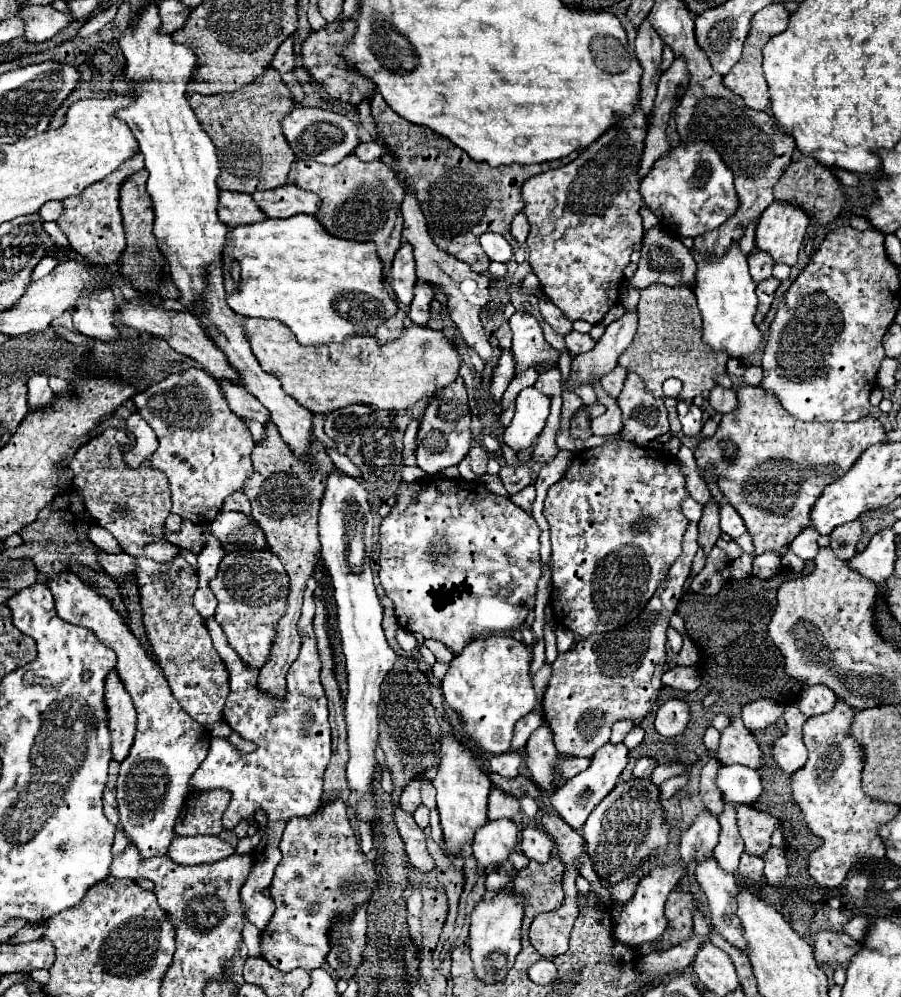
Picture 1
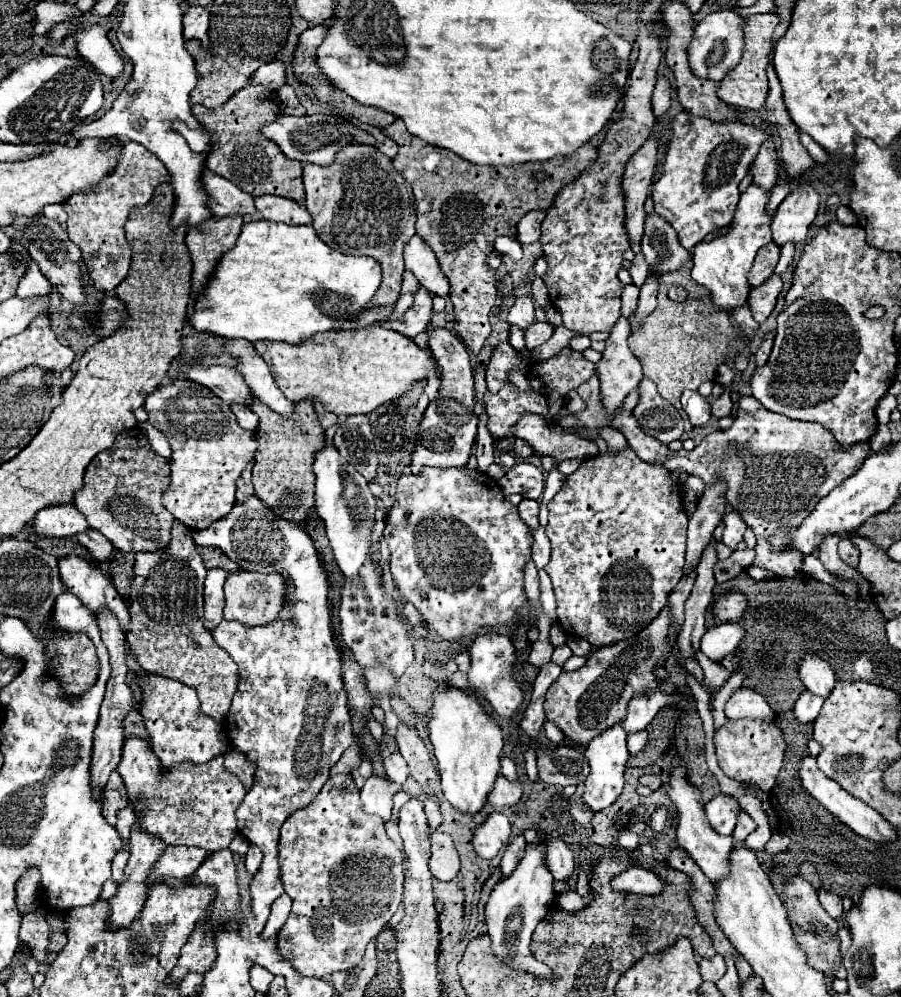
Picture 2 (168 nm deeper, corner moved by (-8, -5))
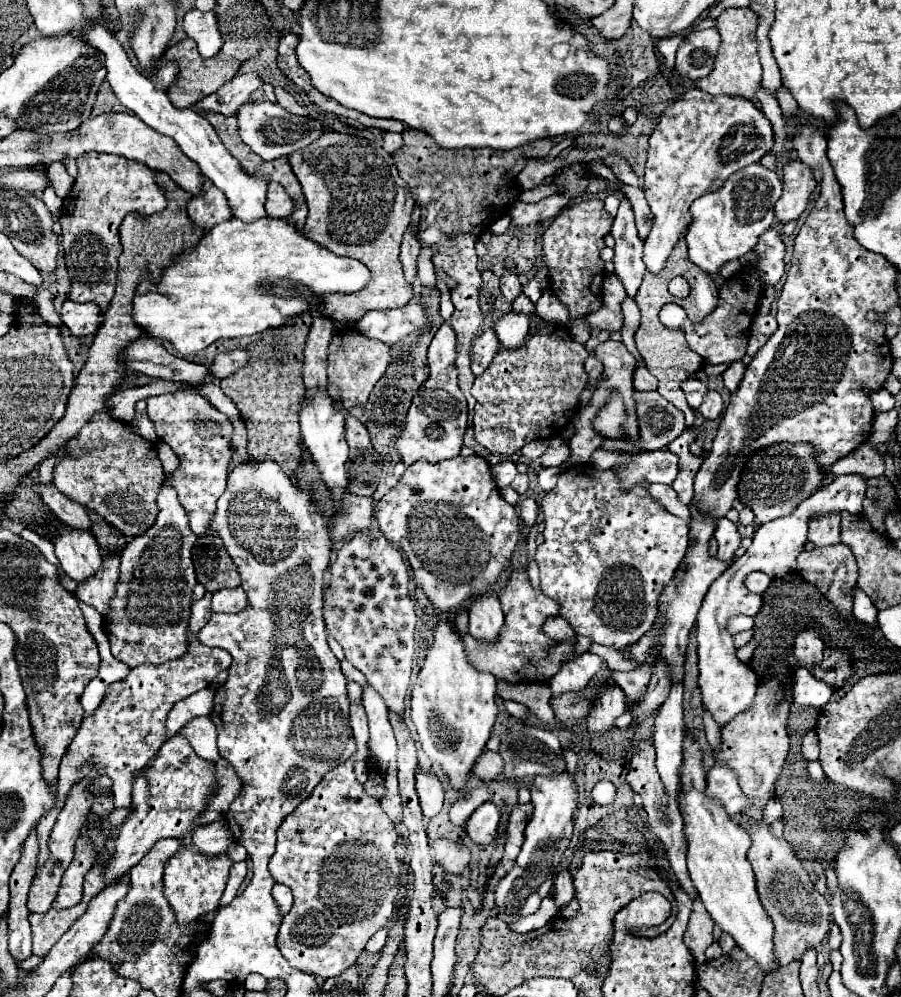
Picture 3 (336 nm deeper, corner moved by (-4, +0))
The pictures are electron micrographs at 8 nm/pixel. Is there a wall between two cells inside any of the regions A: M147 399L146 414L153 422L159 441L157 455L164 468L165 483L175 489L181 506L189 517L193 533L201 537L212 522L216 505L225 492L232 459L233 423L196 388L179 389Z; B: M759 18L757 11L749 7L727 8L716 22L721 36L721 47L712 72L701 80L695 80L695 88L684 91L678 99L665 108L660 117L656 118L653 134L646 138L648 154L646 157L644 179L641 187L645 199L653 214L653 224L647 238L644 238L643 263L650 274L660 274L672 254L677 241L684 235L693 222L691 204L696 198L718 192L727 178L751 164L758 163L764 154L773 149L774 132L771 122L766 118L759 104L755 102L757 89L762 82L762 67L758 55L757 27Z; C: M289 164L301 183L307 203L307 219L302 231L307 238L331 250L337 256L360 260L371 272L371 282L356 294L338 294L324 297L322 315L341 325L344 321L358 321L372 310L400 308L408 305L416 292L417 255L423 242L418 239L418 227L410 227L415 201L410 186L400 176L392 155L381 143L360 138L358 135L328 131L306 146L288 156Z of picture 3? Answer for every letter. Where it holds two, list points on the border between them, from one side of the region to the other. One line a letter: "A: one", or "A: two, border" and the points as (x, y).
A: two, border (159, 440), (164, 441), (170, 447), (177, 459), (176, 467), (167, 476)
B: two, border (695, 87), (711, 94), (734, 94), (754, 100)
C: two, border (410, 227), (402, 236), (398, 260), (403, 277), (414, 286)

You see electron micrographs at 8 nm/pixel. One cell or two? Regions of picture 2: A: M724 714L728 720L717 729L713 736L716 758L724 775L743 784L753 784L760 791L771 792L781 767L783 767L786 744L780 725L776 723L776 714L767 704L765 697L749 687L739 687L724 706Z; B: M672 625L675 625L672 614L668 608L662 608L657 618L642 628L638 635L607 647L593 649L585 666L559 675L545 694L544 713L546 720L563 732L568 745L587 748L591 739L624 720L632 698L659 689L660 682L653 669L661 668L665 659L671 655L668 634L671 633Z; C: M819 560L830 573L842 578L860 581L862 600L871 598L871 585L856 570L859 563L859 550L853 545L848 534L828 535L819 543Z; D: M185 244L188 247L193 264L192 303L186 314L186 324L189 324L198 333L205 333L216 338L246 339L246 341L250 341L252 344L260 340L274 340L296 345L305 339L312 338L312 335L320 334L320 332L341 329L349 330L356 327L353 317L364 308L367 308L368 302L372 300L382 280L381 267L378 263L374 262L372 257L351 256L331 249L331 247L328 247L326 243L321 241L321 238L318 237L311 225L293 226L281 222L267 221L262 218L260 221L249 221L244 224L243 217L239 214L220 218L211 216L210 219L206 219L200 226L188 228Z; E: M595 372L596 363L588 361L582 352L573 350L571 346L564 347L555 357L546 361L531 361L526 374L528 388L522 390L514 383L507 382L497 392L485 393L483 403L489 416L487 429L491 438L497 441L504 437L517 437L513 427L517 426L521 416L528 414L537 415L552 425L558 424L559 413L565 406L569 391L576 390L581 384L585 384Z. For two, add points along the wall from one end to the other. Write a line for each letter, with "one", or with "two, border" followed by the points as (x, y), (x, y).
A: two, border (774, 717), (765, 718), (762, 721), (747, 717), (728, 719)
B: one
C: two, border (842, 534), (837, 546), (837, 552), (841, 559), (849, 566), (855, 568)
D: two, border (244, 224), (240, 228), (235, 241), (214, 264), (200, 292), (192, 299)
E: one

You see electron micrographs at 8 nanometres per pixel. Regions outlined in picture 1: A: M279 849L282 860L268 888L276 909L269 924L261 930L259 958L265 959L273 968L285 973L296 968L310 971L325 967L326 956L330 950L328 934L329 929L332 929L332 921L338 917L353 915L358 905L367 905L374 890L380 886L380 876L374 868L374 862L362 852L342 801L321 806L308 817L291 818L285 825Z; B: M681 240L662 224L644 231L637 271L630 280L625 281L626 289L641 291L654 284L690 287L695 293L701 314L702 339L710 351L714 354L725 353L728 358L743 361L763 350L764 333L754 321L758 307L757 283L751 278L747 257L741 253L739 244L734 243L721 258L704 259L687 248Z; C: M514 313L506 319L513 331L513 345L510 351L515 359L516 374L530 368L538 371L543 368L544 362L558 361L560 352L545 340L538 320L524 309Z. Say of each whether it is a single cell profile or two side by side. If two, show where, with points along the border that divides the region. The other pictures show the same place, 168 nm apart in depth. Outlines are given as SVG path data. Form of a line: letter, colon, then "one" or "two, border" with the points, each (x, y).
A: one
B: two, border (692, 251), (691, 255), (696, 262), (693, 289)
C: one

